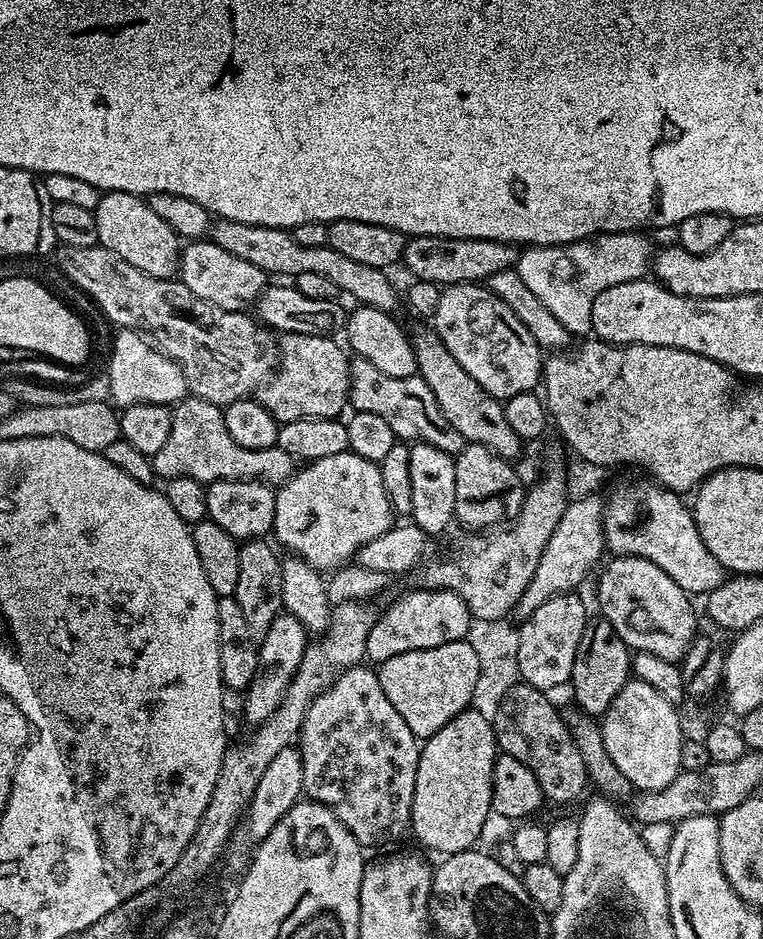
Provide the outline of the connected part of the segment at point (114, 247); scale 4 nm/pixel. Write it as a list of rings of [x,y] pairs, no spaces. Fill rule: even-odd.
[[[105,191],[100,197],[95,214],[99,247],[118,254],[118,258],[130,262],[134,270],[150,278],[171,280],[179,273],[182,241],[173,228],[166,226],[166,222],[162,222],[162,218],[158,218],[154,210],[150,210],[145,197],[136,196],[133,192]]]

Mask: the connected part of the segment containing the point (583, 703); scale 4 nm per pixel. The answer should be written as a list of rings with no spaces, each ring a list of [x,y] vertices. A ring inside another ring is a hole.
[[[603,618],[589,619],[586,630],[582,630],[582,642],[578,642],[578,654],[574,654],[574,670],[570,681],[575,707],[585,716],[603,717],[604,711],[614,702],[618,690],[626,686],[632,670],[632,656],[626,642],[618,638],[614,626]]]

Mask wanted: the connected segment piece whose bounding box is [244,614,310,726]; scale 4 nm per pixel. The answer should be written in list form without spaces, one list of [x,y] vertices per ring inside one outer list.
[[[282,614],[274,618],[270,630],[266,630],[266,638],[259,641],[256,657],[258,666],[250,686],[246,689],[248,696],[244,700],[244,716],[252,726],[262,723],[283,702],[286,690],[292,684],[294,674],[302,662],[302,654],[308,649],[310,634],[298,622],[298,618]]]

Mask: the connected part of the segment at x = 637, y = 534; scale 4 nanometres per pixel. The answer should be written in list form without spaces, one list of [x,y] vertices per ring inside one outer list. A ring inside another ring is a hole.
[[[655,482],[640,484],[636,488],[636,496],[632,492],[616,492],[612,496],[612,508],[604,513],[604,543],[609,553],[616,556],[641,556],[654,566],[666,570],[682,590],[693,597],[703,597],[705,594],[714,591],[726,579],[726,570],[706,550],[706,542],[702,542],[702,534],[698,534],[698,526],[692,517],[692,509],[687,503],[683,504],[681,497],[668,488],[662,488]]]

